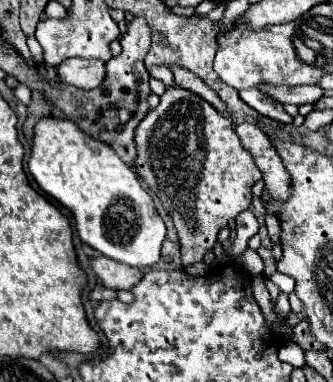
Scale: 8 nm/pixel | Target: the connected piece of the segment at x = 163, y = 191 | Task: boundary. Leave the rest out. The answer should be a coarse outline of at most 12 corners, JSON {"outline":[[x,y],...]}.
{"outline":[[173,86],[137,126],[137,174],[183,268],[261,178],[219,114]]}

